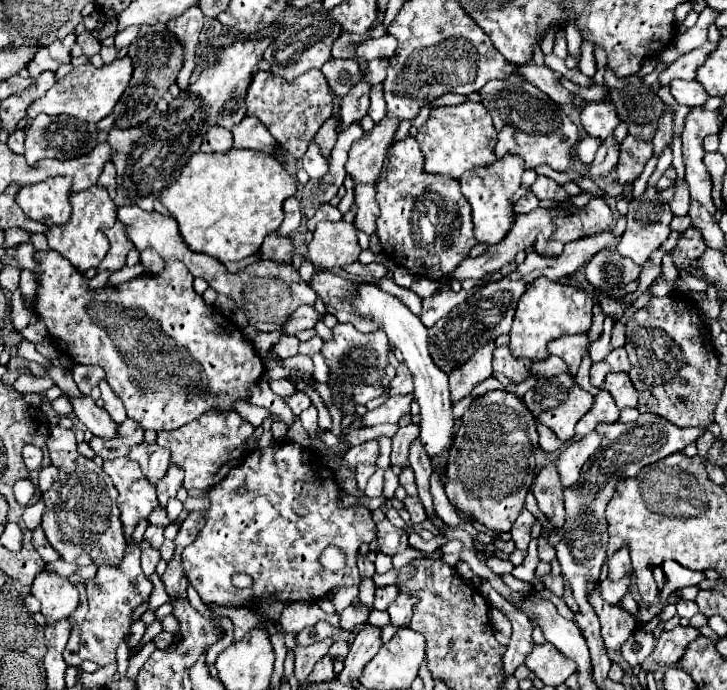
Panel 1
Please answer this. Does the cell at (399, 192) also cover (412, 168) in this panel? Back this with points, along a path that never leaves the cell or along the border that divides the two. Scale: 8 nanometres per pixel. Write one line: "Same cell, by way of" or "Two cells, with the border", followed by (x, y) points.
Same cell, by way of (407, 180)

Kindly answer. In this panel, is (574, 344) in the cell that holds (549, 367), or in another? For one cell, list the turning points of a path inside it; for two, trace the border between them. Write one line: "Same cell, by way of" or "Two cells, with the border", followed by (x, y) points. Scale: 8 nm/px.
Two cells, with the border (550, 355), (556, 355), (561, 357), (561, 359), (564, 359), (567, 362), (567, 365), (569, 365), (570, 372)

